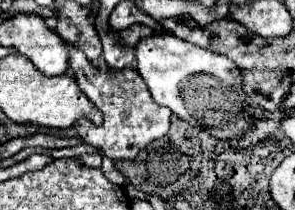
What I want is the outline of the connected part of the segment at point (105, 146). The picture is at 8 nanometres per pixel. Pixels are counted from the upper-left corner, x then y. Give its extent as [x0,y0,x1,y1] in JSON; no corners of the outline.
[66,47,172,161]

